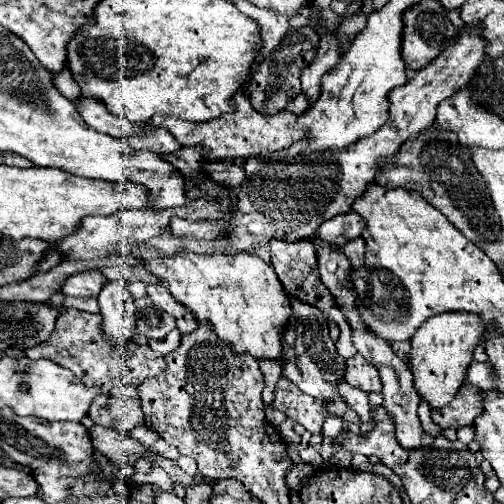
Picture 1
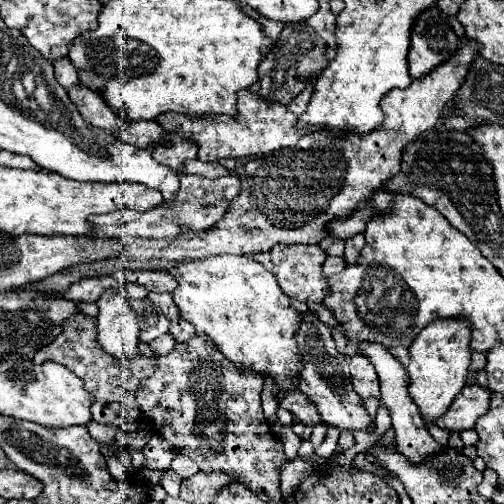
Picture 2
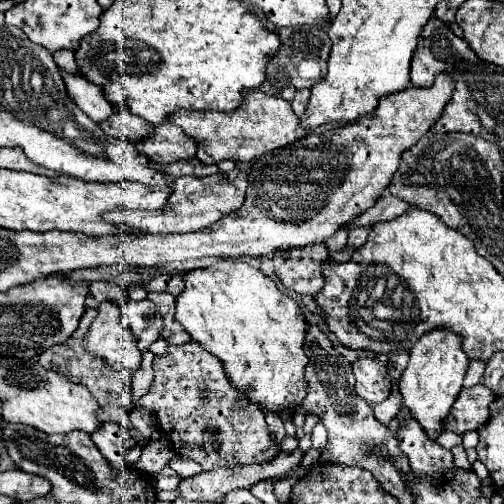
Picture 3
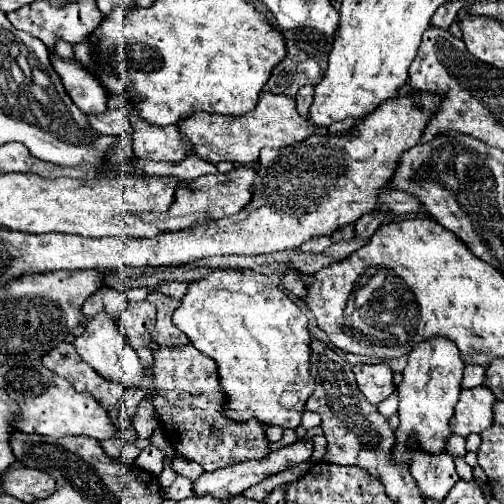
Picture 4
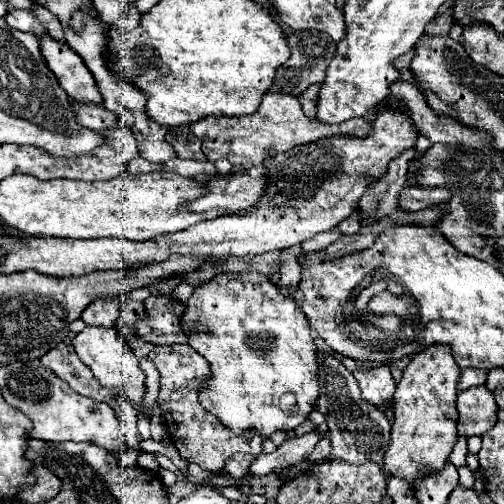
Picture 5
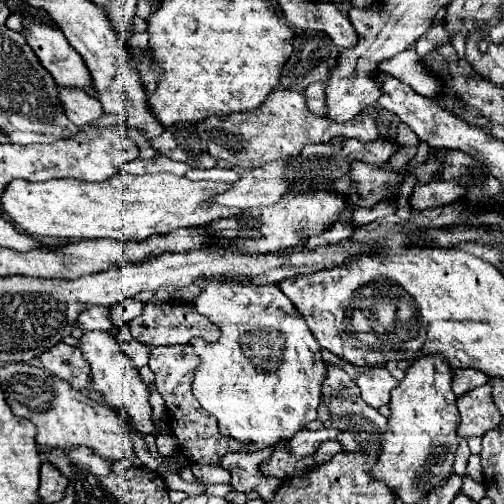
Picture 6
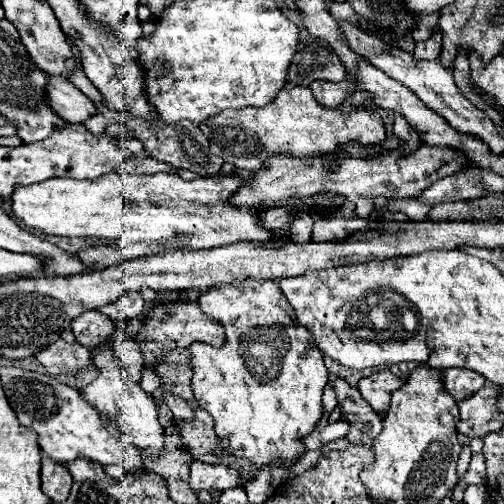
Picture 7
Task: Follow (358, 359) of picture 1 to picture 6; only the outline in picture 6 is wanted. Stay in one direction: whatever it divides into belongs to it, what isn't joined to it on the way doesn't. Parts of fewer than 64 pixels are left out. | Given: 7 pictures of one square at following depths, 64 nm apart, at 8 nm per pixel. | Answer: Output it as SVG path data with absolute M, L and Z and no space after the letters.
M380 366L362 372L356 378L356 384L360 386L362 400L372 408L380 408L390 402L390 392L398 386L398 380L392 378L384 366Z

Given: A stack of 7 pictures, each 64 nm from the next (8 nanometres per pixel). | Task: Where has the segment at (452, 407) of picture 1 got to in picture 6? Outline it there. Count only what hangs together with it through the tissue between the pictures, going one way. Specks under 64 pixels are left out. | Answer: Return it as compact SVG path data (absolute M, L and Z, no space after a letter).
M488 384L460 396L456 400L456 406L462 416L462 422L458 426L460 438L484 436L488 430L496 428L502 420L502 414L492 400L492 388Z

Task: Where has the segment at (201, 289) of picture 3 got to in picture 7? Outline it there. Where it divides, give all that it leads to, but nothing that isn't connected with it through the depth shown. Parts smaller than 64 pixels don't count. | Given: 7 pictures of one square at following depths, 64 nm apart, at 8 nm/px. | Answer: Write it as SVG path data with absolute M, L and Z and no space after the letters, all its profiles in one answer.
M250 279L233 283L230 286L212 286L198 298L200 310L224 326L226 342L220 348L192 344L192 392L196 402L212 414L216 434L230 440L226 454L250 458L254 470L258 472L262 466L274 464L278 458L284 462L294 462L306 452L300 438L310 434L322 416L322 390L328 384L330 374L324 366L320 350L310 344L310 332L304 326L294 324L292 306L278 284Z

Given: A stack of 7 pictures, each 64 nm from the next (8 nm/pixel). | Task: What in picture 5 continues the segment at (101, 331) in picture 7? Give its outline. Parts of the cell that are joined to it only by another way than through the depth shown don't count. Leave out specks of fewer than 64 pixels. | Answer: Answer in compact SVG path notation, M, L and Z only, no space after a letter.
M96 300L96 304L88 304L88 308L82 312L82 320L86 324L98 324L98 326L114 326L122 308L120 300Z

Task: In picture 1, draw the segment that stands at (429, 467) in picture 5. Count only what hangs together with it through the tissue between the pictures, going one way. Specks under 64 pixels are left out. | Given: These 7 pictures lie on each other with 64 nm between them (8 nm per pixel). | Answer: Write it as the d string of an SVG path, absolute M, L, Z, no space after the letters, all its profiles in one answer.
M444 312L428 318L418 332L412 336L412 374L414 386L422 400L426 400L432 408L446 406L458 392L458 388L466 380L466 368L474 360L474 348L480 344L480 336L484 334L484 324L480 324L480 316L474 312Z

